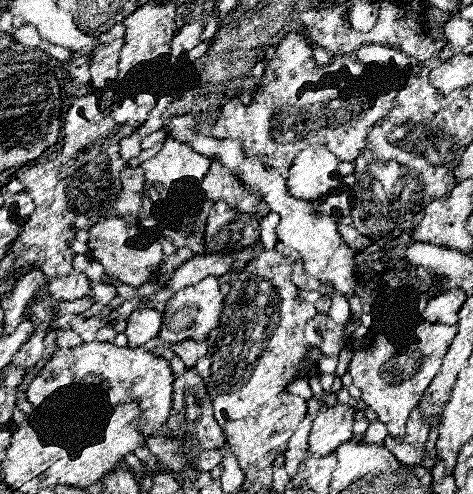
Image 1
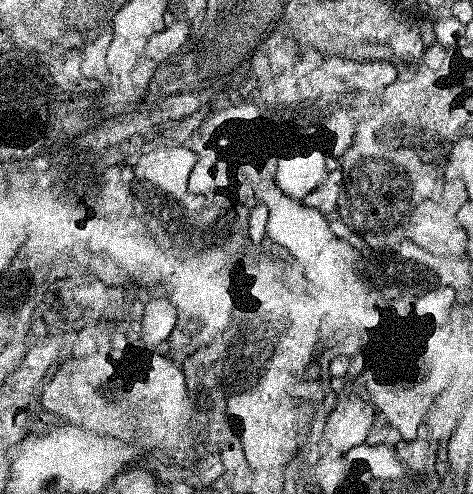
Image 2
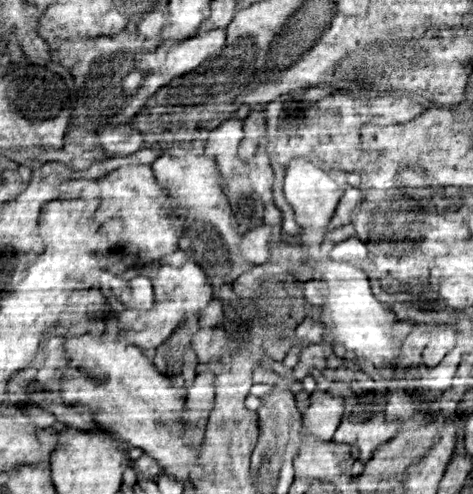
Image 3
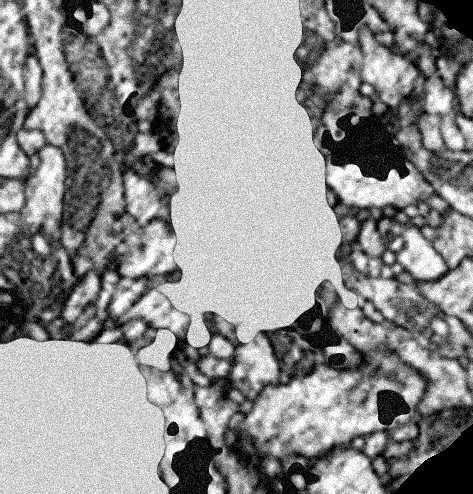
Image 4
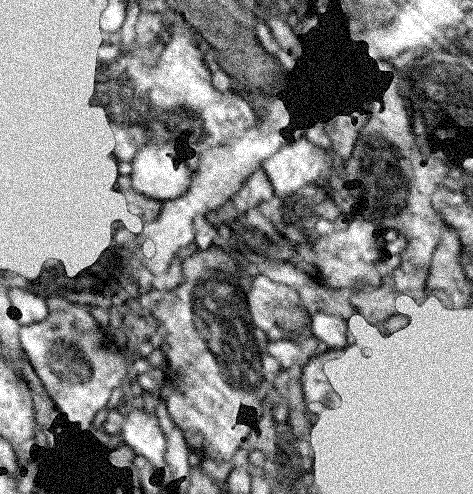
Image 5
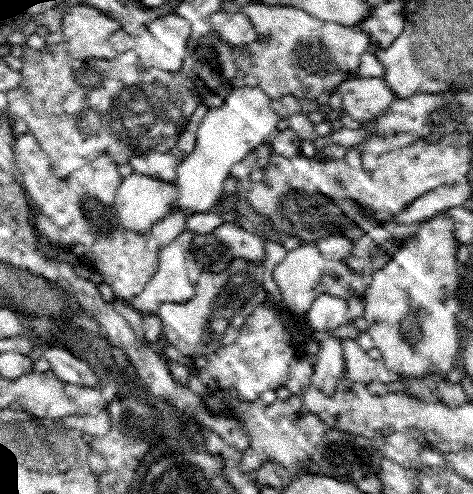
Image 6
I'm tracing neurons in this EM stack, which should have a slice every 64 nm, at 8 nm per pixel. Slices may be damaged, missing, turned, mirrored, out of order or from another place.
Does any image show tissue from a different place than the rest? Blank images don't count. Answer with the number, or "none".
none

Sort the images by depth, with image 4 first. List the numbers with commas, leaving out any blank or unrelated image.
4, 3, 6, 2, 1, 5

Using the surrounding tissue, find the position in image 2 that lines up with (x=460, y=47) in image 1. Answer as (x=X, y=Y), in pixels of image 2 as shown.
(x=448, y=43)

